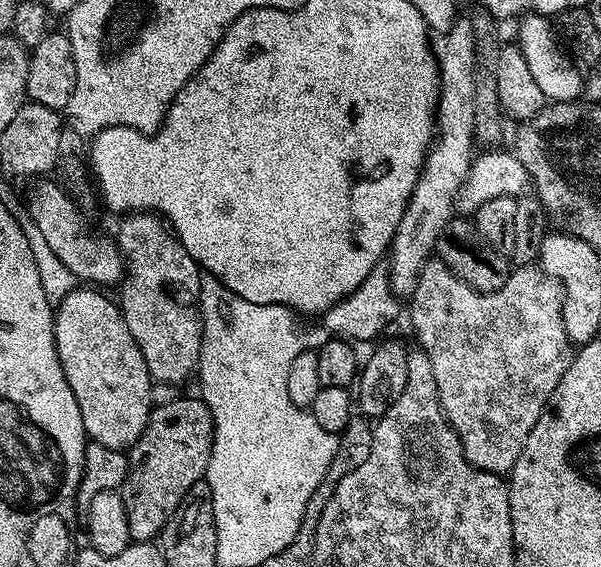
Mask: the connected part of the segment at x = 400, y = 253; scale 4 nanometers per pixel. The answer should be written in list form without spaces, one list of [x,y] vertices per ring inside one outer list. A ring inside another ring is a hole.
[[[462,19],[455,20],[452,28],[441,38],[442,53],[437,54],[436,60],[438,63],[438,111],[436,114],[436,140],[431,144],[430,152],[426,154],[426,160],[422,163],[422,170],[416,179],[416,187],[412,191],[412,195],[408,199],[408,207],[404,207],[404,219],[400,219],[400,227],[396,227],[396,235],[390,241],[390,248],[388,250],[388,272],[390,276],[390,287],[394,296],[398,299],[409,299],[416,291],[416,283],[418,276],[426,262],[431,260],[432,254],[435,252],[438,244],[438,238],[446,232],[452,218],[456,213],[456,202],[458,199],[458,189],[464,183],[464,179],[468,175],[470,165],[473,163],[476,156],[476,142],[474,139],[474,116],[476,115],[476,51],[474,50],[474,26],[469,20],[462,21]]]

